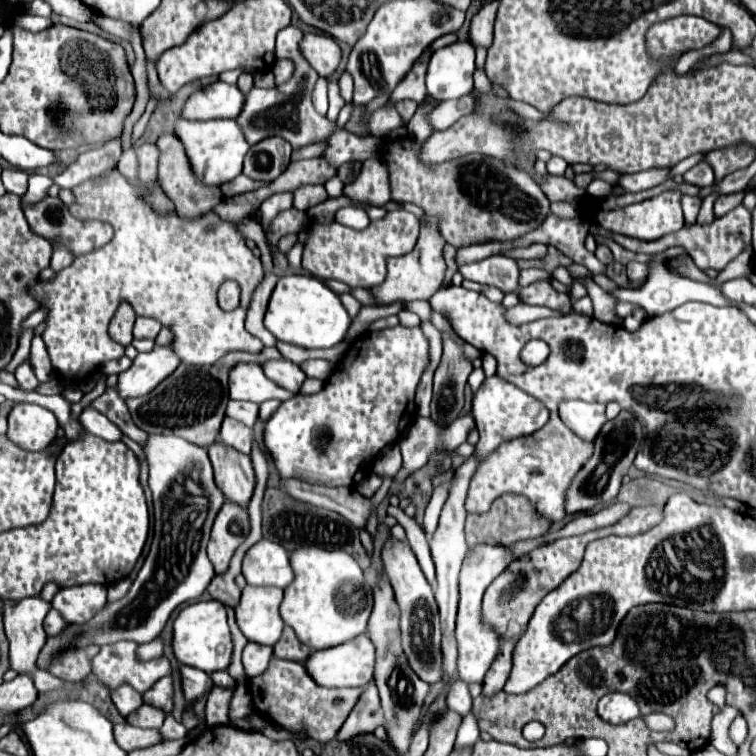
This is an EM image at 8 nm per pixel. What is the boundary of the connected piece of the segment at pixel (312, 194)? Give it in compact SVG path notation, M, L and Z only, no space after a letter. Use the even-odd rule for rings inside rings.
M302 185L293 191L293 207L307 211L327 199L324 185Z

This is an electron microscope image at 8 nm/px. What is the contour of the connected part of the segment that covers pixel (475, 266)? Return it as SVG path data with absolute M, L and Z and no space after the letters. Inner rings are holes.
M495 255L495 257L475 261L475 263L459 265L459 273L463 275L463 279L469 279L469 281L497 285L505 293L515 291L519 287L517 283L519 267L515 259L505 257L505 255Z

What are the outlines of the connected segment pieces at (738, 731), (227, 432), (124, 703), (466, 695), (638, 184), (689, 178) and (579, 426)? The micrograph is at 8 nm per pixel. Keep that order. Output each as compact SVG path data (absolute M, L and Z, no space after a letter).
M737 715L735 717L735 721L733 721L729 727L729 734L732 741L740 746L743 741L745 741L748 734L748 726L747 722L741 715Z
M225 417L219 433L219 443L249 455L251 437L253 437L253 429L245 429L245 425L241 425L239 421L229 421L229 417Z
M121 685L121 689L117 689L117 693L111 695L111 699L123 717L127 717L143 705L143 697L137 691L129 689L129 685Z
M455 681L453 689L449 691L449 699L451 699L451 709L457 711L461 717L467 715L467 711L471 709L471 693L469 693L469 685L465 681Z
M651 169L651 171L633 173L633 175L621 175L619 181L613 187L623 189L625 193L647 191L647 189L653 189L653 187L661 185L667 179L667 173L669 173L669 169Z
M697 163L695 167L691 167L691 169L683 175L683 181L685 181L685 183L691 183L691 185L697 185L697 187L713 185L713 181L715 181L713 169L709 169L709 165L705 165L705 163Z
M563 401L559 405L559 417L563 423L575 431L579 437L593 441L597 433L601 431L601 425L607 421L605 419L605 405L601 403L583 403L583 401Z

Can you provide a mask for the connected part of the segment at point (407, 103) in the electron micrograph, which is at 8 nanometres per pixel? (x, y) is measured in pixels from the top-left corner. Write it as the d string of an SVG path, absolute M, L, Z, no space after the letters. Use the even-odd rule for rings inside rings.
M403 99L395 107L397 107L399 115L403 117L403 121L409 121L413 117L413 113L415 113L415 101L411 101L411 99Z

